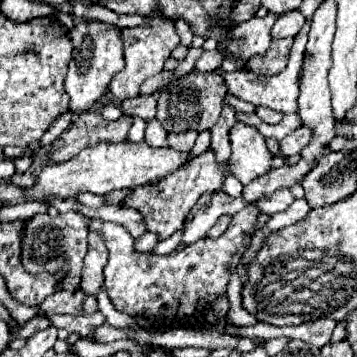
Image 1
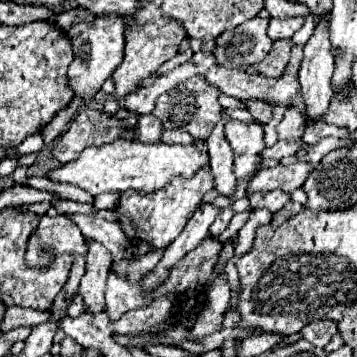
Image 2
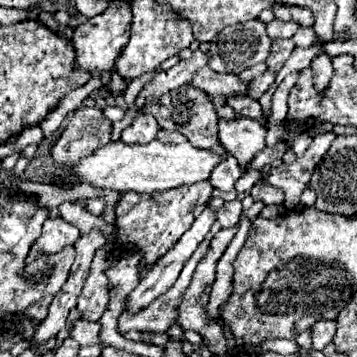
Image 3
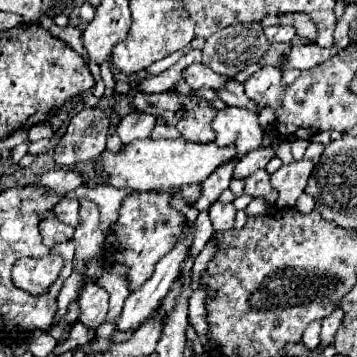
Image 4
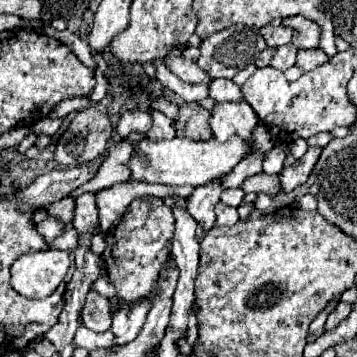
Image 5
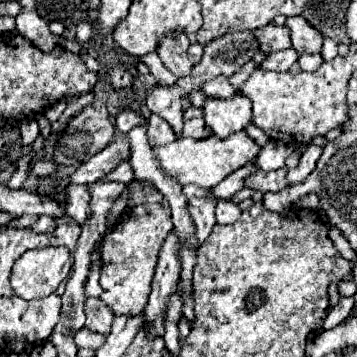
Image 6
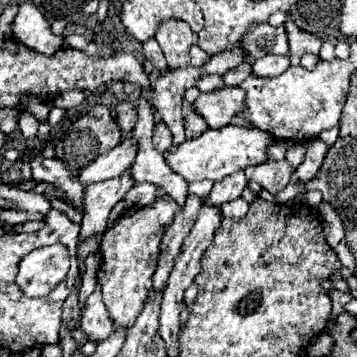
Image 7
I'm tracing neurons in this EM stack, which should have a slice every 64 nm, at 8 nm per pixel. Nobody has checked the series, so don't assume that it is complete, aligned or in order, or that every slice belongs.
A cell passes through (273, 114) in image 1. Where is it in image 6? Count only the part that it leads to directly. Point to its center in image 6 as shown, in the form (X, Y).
(220, 88)

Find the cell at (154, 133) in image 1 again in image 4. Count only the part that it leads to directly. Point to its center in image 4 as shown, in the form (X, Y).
(136, 126)

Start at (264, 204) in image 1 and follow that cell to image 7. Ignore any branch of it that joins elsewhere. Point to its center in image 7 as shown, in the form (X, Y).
(275, 176)

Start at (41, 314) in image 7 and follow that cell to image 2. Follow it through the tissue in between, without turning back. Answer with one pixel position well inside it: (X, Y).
(7, 234)

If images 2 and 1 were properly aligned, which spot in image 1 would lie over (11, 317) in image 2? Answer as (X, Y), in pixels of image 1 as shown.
(11, 317)

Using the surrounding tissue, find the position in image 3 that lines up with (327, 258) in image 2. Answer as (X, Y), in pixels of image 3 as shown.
(329, 258)

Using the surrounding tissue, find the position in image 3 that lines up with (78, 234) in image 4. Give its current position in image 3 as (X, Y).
(80, 234)

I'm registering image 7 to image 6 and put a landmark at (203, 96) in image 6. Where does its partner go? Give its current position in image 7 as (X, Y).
(202, 95)

